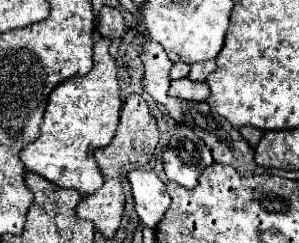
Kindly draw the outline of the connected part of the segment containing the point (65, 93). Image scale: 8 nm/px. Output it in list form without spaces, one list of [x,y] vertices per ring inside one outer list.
[[[99,38],[93,46],[93,70],[81,78],[61,82],[49,94],[39,138],[21,150],[21,160],[29,172],[41,174],[61,188],[75,188],[83,194],[93,194],[103,186],[93,150],[113,140],[123,106],[119,98],[117,64],[109,54],[109,46],[111,42],[107,38]]]

